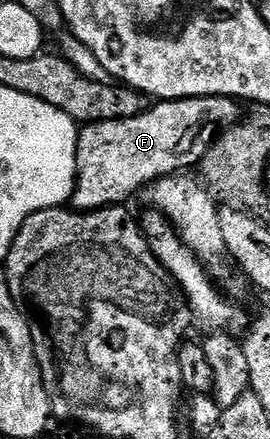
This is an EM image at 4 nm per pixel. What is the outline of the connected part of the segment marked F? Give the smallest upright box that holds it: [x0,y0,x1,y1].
[70,98,241,212]

